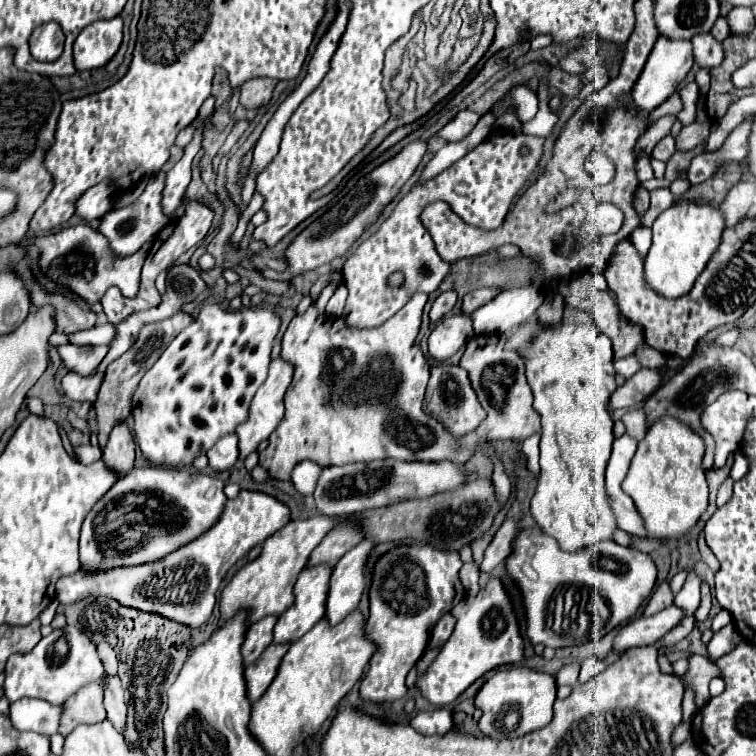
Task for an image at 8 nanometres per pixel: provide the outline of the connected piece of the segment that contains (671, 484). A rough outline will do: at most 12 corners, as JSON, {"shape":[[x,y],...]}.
{"shape":[[649,426],[623,490],[651,538],[679,538],[705,512],[703,438]]}

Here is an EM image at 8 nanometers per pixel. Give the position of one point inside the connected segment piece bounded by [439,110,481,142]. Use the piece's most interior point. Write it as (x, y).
(464, 122)

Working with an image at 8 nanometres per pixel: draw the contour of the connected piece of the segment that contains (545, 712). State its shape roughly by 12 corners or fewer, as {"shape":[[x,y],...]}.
{"shape":[[497,672],[475,696],[479,728],[519,738],[553,720],[555,678]]}

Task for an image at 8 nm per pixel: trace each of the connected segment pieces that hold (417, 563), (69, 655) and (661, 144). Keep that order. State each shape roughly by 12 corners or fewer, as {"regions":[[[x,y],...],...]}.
{"regions":[[[457,552],[379,558],[361,698],[405,696],[433,626],[465,598]],[[65,626],[7,660],[3,696],[61,704],[101,676]],[[669,134],[657,143],[651,157],[667,162],[675,152]]]}

